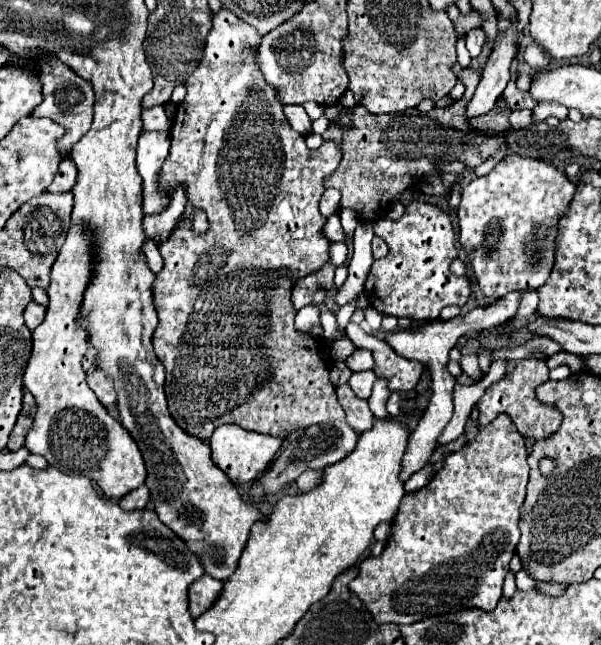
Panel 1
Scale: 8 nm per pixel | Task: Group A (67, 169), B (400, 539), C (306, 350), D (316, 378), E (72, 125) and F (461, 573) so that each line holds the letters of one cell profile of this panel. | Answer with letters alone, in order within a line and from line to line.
A
B F
C D
E

